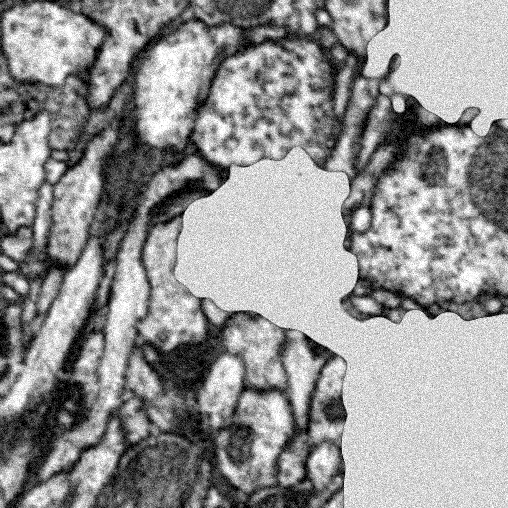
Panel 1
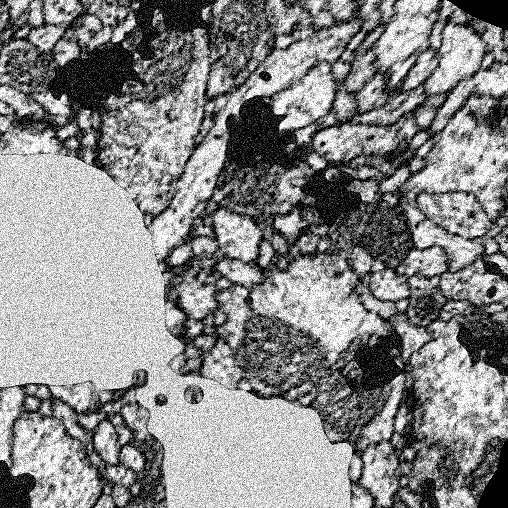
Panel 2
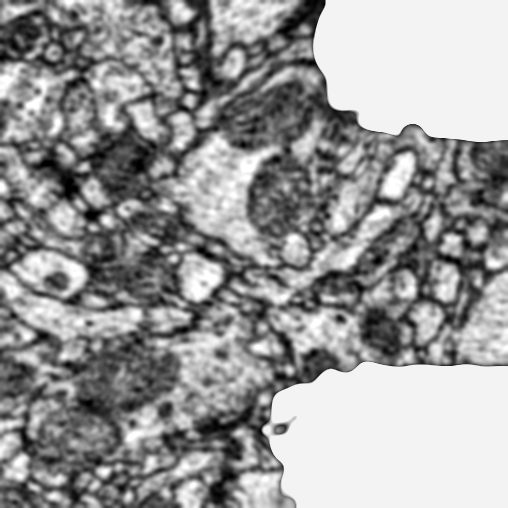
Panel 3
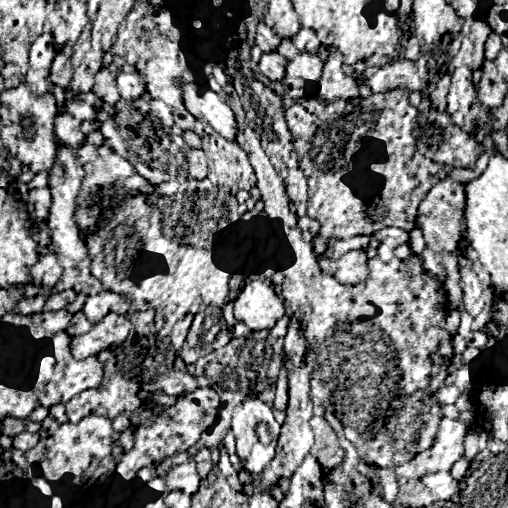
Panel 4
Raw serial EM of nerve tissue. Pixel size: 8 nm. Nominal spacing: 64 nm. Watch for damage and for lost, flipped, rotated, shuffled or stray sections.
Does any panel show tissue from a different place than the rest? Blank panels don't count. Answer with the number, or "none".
1

